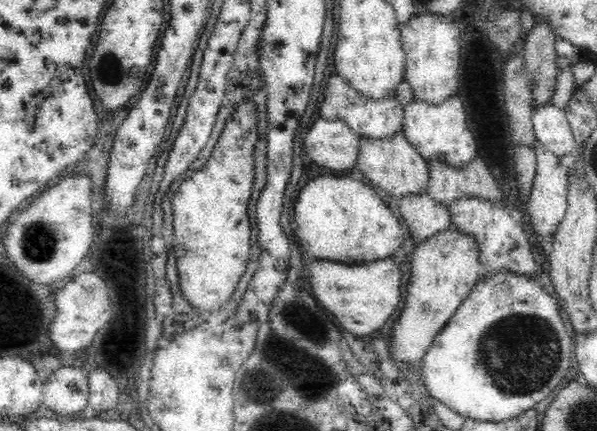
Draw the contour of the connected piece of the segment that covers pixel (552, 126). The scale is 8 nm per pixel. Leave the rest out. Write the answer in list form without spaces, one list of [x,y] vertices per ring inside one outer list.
[[[546,103],[533,112],[531,120],[535,139],[559,158],[568,154],[575,146],[571,125],[560,107]]]

